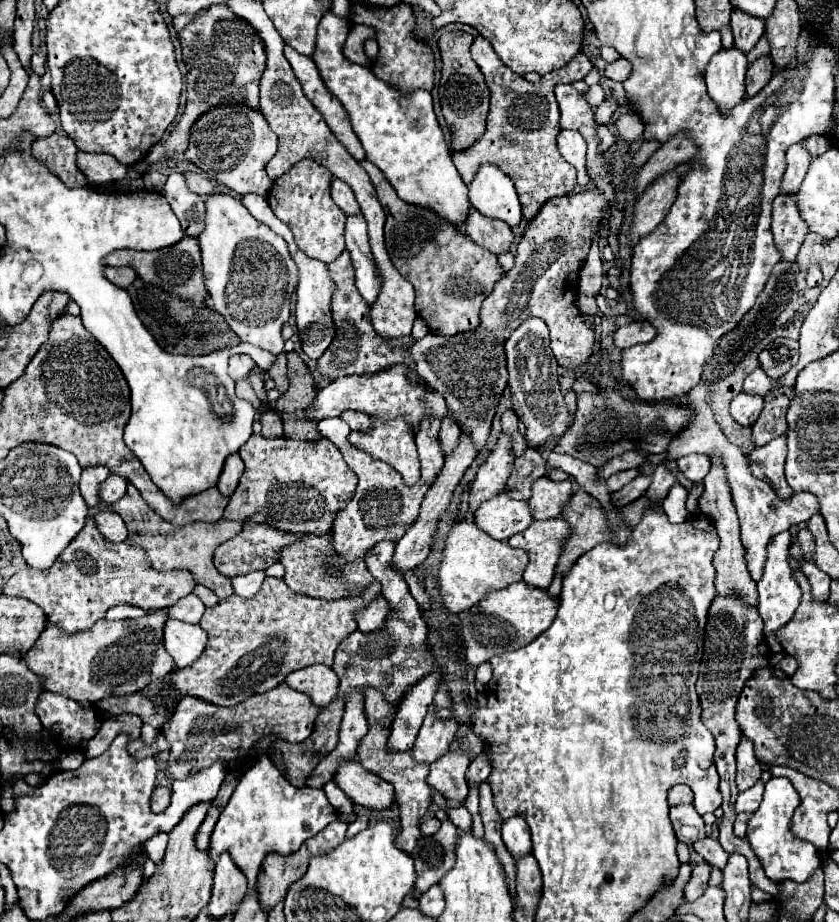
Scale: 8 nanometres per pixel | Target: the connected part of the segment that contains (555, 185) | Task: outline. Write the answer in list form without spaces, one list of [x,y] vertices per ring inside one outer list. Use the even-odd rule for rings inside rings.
[[[477,36],[473,40],[471,54],[473,54],[475,64],[481,68],[485,76],[487,88],[491,90],[491,110],[487,116],[485,134],[477,142],[473,142],[469,148],[453,154],[455,168],[459,170],[463,182],[469,184],[481,162],[497,164],[513,180],[521,206],[523,206],[523,218],[529,222],[529,218],[533,218],[533,214],[543,206],[545,200],[553,196],[565,196],[577,185],[576,169],[563,160],[557,148],[559,106],[553,94],[553,88],[560,83],[572,84],[583,80],[592,70],[593,64],[581,52],[575,56],[575,62],[569,62],[561,70],[545,74],[541,82],[531,84],[523,76],[507,68],[497,58],[491,44],[483,36]]]

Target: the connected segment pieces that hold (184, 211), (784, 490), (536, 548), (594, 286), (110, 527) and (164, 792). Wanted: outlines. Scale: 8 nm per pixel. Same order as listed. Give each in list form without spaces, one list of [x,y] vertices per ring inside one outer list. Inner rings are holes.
[[[181,172],[169,174],[165,188],[163,188],[163,196],[167,198],[175,216],[179,218],[183,232],[187,236],[197,236],[201,232],[201,226],[203,226],[203,214],[205,214],[203,202],[205,202],[205,198],[187,188]]]
[[[777,436],[769,444],[755,448],[747,458],[751,462],[751,470],[757,478],[765,480],[781,500],[787,500],[793,496],[793,490],[789,488],[785,476],[783,476],[783,464],[787,456],[787,436]]]
[[[561,518],[535,520],[527,530],[511,536],[511,548],[523,548],[529,554],[529,564],[523,572],[523,582],[535,588],[547,588],[555,576],[555,566],[561,554],[563,538],[569,534],[567,522]]]
[[[595,236],[589,256],[579,272],[579,290],[585,294],[599,294],[601,288],[601,278],[603,278],[603,268],[601,268],[601,252],[599,252],[600,237]]]
[[[101,510],[95,514],[95,522],[99,522],[99,530],[101,530],[101,534],[105,534],[107,540],[111,540],[111,542],[127,540],[127,526],[117,512]]]
[[[157,786],[151,794],[151,810],[153,812],[165,812],[169,802],[171,802],[171,790],[167,786]]]

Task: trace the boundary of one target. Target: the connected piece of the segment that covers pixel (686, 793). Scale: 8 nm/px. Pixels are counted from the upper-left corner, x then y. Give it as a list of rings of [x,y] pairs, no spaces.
[[[675,784],[669,788],[669,804],[681,804],[681,802],[693,802],[693,792],[685,784]]]

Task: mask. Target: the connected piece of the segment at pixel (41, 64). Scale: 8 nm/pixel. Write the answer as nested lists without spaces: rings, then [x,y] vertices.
[[[41,44],[41,46],[37,48],[37,52],[33,52],[33,56],[31,56],[31,70],[33,70],[35,74],[39,74],[39,76],[45,74],[45,46],[43,46],[43,44]]]

